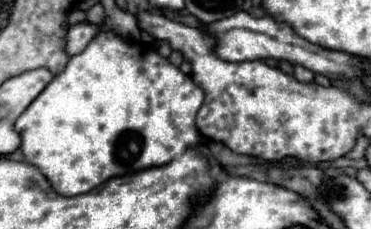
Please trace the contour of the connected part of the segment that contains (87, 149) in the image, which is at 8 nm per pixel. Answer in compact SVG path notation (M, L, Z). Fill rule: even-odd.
M100 31L88 47L72 55L62 73L18 117L16 131L22 137L24 161L36 165L60 195L80 195L104 181L148 167L166 165L188 147L196 147L196 113L204 101L202 89L150 45L122 39L116 31Z

